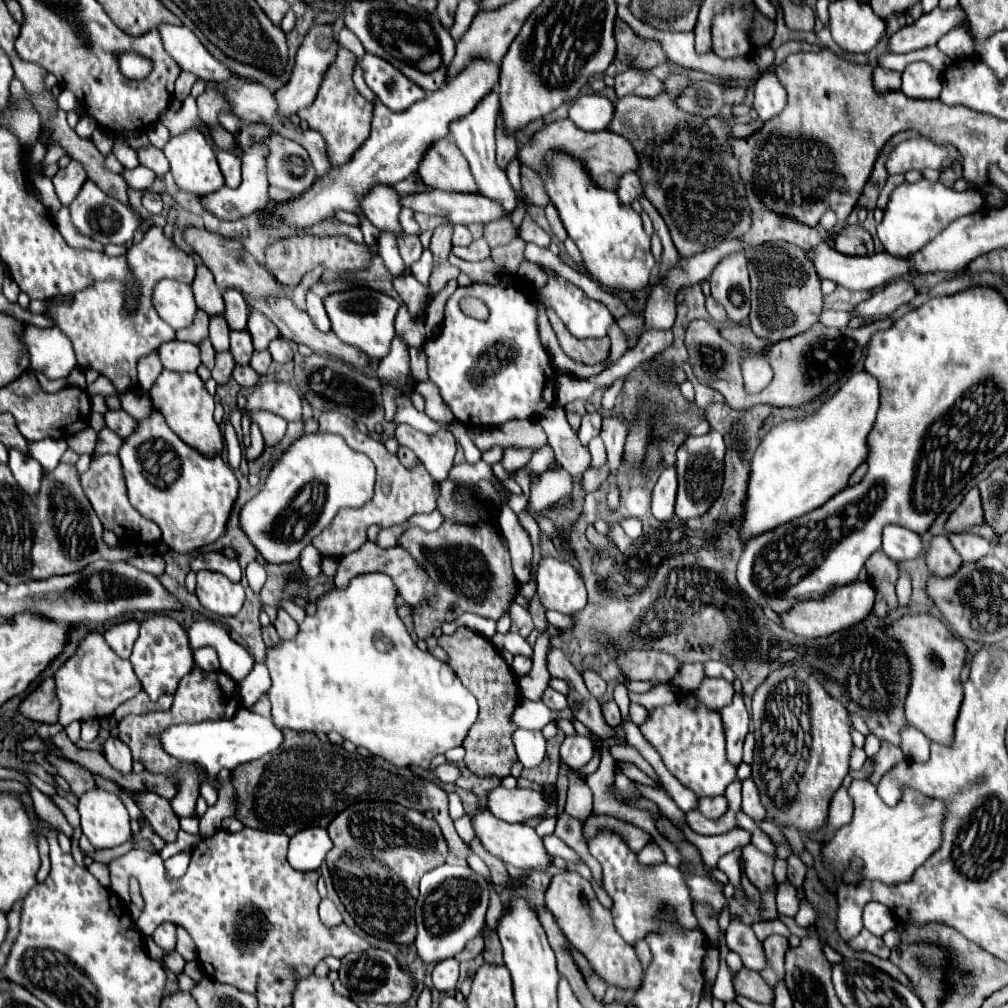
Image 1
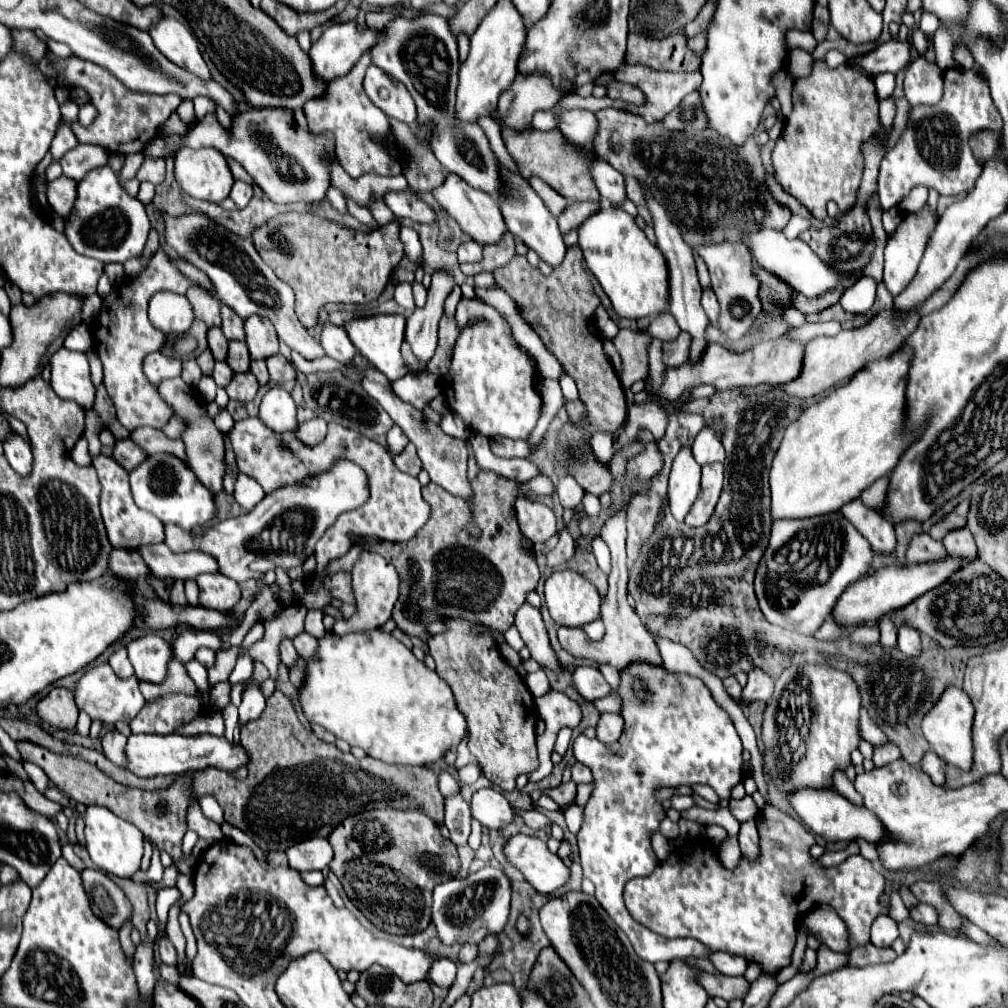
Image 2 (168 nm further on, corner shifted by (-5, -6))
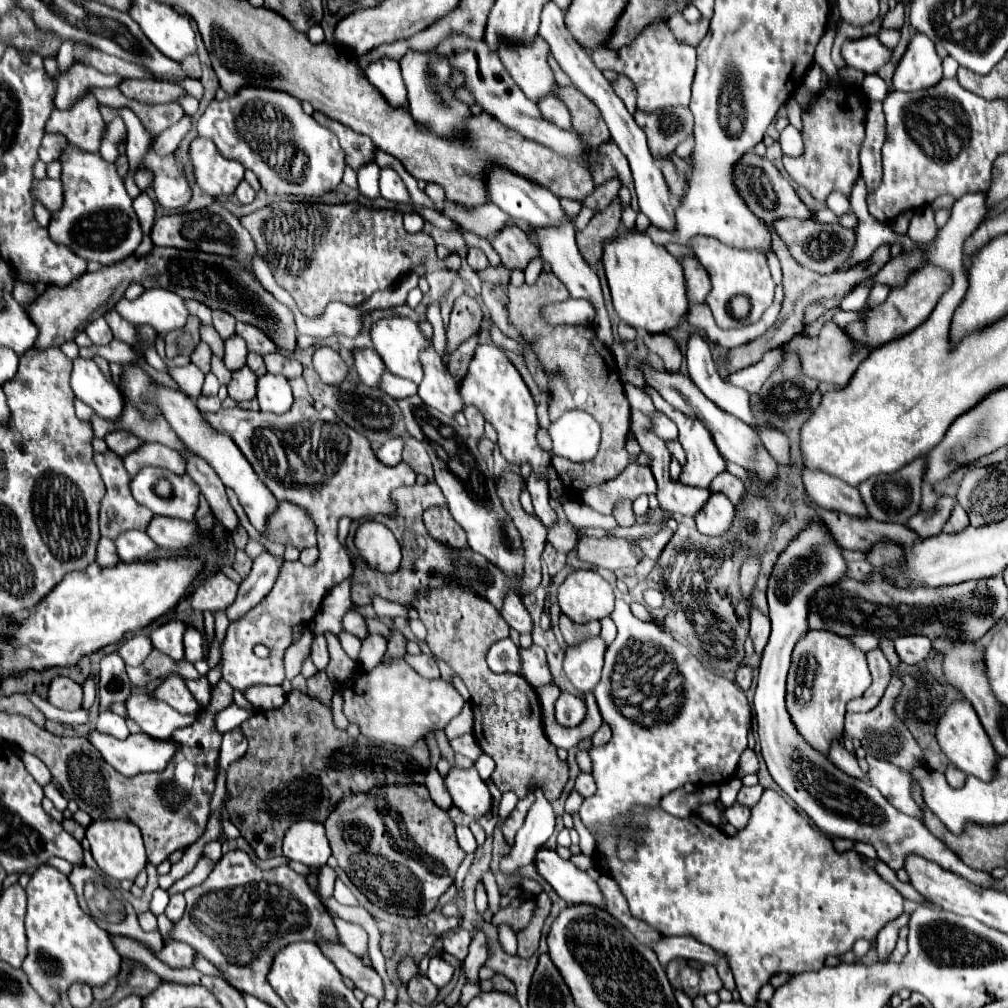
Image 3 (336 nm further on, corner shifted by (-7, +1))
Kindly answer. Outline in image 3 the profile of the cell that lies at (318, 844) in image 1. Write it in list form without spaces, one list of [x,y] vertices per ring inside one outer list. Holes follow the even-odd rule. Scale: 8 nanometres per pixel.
[[[301,820],[289,826],[283,838],[283,856],[307,866],[325,866],[331,856],[325,826],[311,820]]]

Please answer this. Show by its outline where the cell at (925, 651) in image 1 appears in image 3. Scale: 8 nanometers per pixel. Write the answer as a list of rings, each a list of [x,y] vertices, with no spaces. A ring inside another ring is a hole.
[[[957,700],[957,702],[953,702],[949,706],[949,710],[945,710],[945,714],[941,716],[941,722],[937,726],[937,740],[939,740],[941,750],[947,754],[949,762],[955,768],[963,770],[965,774],[977,776],[983,782],[991,782],[993,780],[999,756],[995,754],[993,744],[989,742],[989,736],[985,734],[983,726],[981,726],[981,722],[979,722],[973,706],[969,706],[969,702]]]

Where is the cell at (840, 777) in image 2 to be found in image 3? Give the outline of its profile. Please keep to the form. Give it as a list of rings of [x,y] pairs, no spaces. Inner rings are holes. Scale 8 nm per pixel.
[[[835,740],[835,742],[831,744],[831,748],[829,748],[829,760],[831,760],[837,768],[845,770],[845,774],[849,774],[849,776],[853,776],[853,778],[861,778],[861,780],[865,778],[865,774],[861,772],[859,764],[857,764],[855,754],[853,754],[853,752],[847,752],[847,750],[841,746],[839,740]]]

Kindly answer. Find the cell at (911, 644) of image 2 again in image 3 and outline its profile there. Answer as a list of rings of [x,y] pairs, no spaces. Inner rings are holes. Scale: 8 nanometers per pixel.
[[[907,636],[895,640],[895,650],[905,664],[919,664],[923,662],[931,652],[931,640],[925,636]]]

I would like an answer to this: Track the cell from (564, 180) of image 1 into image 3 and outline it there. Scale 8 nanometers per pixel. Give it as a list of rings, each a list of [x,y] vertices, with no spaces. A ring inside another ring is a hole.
[[[633,234],[633,238],[621,238],[621,242],[615,238],[613,242],[607,242],[603,264],[613,306],[621,322],[633,326],[635,330],[645,330],[647,334],[667,334],[685,320],[689,300],[683,266],[665,248],[653,246],[645,234]]]

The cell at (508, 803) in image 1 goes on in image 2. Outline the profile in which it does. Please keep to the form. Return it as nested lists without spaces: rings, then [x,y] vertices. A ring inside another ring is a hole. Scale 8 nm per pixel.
[[[491,787],[473,793],[471,815],[489,829],[503,829],[515,819],[515,811],[511,803],[503,797],[503,793],[497,793]]]

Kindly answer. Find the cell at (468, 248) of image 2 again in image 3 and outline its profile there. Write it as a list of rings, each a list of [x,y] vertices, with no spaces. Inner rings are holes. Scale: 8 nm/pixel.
[[[469,248],[469,254],[467,254],[467,262],[473,270],[485,270],[489,266],[489,260],[487,256],[483,254],[483,250],[479,248]]]

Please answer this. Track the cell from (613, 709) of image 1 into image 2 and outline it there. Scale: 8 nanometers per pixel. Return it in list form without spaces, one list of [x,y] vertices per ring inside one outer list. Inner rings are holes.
[[[601,713],[601,719],[597,723],[597,739],[601,743],[615,743],[623,733],[623,717],[619,713]]]

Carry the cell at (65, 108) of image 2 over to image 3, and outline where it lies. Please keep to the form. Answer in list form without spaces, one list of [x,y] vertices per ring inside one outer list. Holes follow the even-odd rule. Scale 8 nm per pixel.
[[[55,58],[45,60],[47,74],[57,79],[57,92],[54,105],[58,109],[68,109],[75,105],[89,86],[97,88],[117,88],[123,78],[121,76],[105,76],[95,68],[73,66],[67,74],[60,74]]]

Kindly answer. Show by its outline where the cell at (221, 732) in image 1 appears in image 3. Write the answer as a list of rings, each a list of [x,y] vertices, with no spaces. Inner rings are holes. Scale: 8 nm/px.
[[[93,730],[87,738],[101,752],[105,762],[125,776],[135,776],[139,772],[161,772],[177,752],[175,742],[155,740],[147,734],[131,734],[125,740],[119,740]]]

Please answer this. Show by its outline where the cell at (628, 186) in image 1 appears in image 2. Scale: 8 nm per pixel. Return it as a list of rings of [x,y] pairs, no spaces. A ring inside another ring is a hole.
[[[595,159],[593,177],[595,177],[595,185],[601,193],[601,203],[603,205],[605,205],[605,199],[611,205],[621,205],[627,199],[623,175],[619,171],[615,171],[607,161],[597,161]]]

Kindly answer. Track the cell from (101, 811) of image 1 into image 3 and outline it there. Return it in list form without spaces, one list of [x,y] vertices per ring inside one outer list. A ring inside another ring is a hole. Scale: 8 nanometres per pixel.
[[[117,820],[91,822],[91,826],[87,828],[87,840],[91,844],[91,854],[101,872],[115,880],[135,880],[137,874],[147,864],[141,832],[131,822],[117,822]]]

